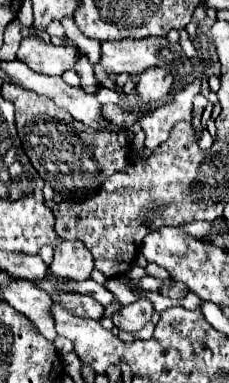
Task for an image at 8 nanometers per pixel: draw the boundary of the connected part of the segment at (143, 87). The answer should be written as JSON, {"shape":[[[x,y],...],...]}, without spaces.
{"shape":[[[150,67],[148,71],[140,73],[140,81],[138,81],[138,95],[140,95],[140,101],[142,103],[152,103],[152,105],[160,105],[170,87],[174,85],[174,79],[172,75],[168,75],[168,71],[160,71],[160,67]]]}

